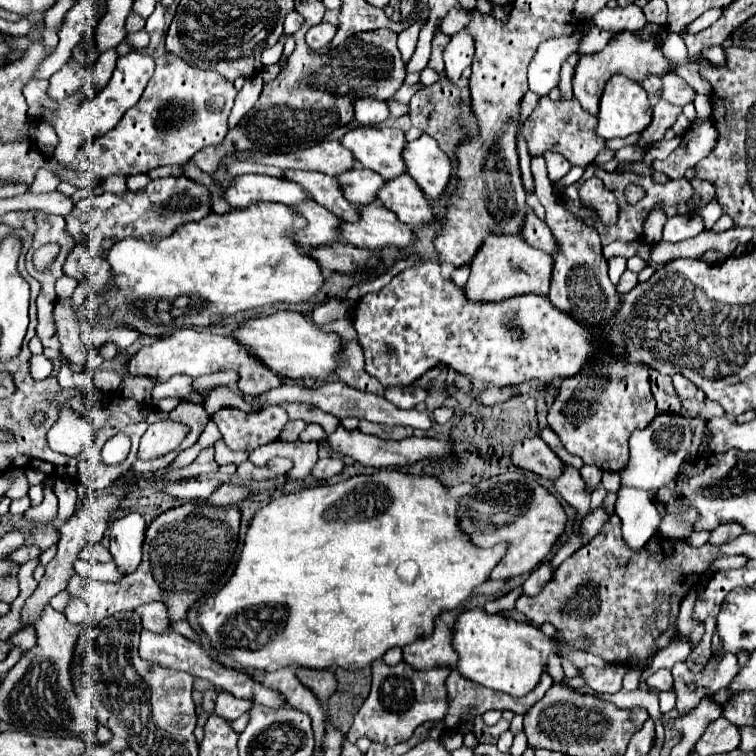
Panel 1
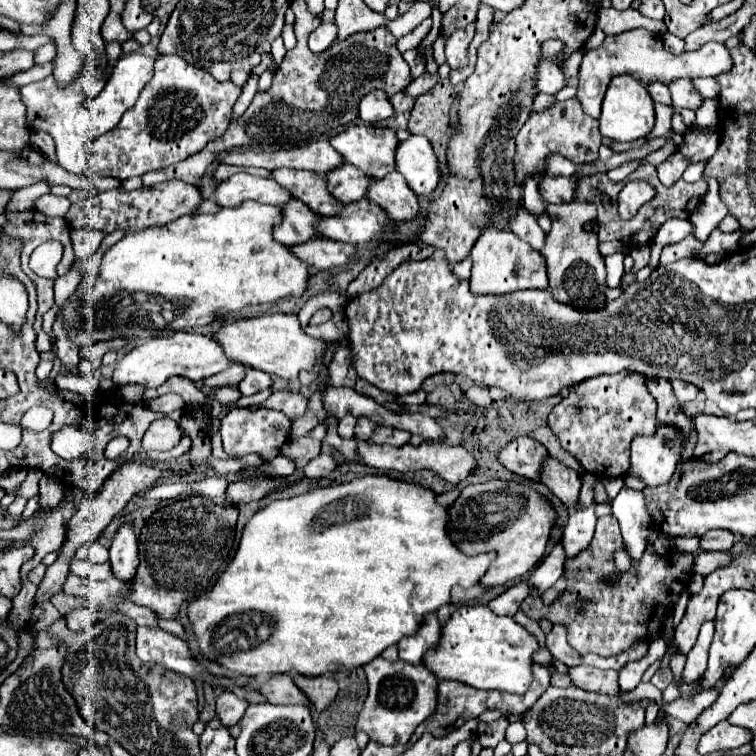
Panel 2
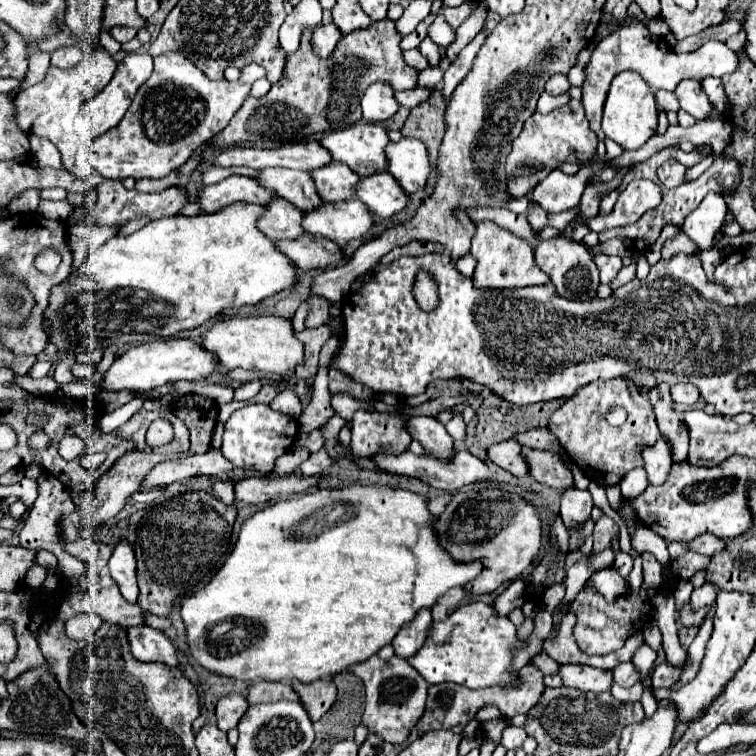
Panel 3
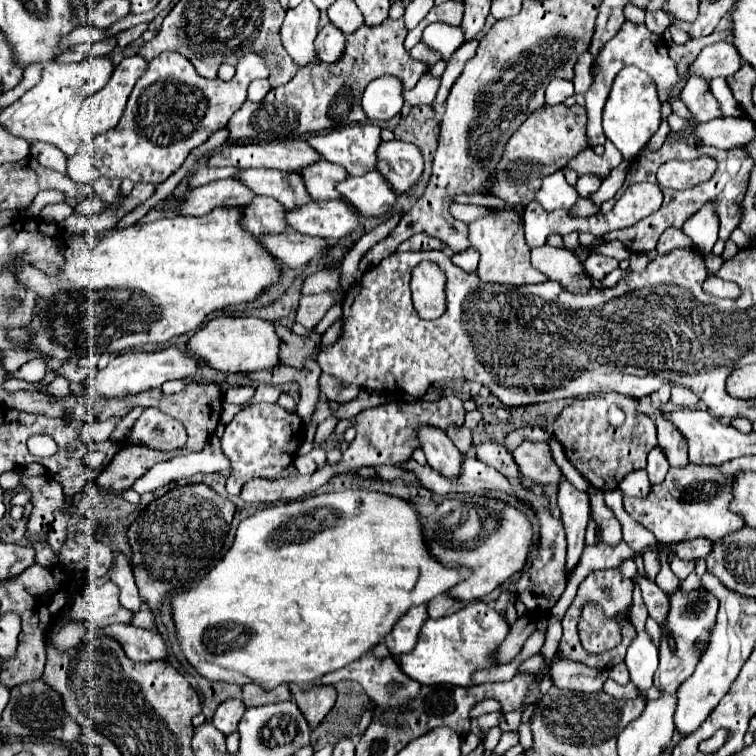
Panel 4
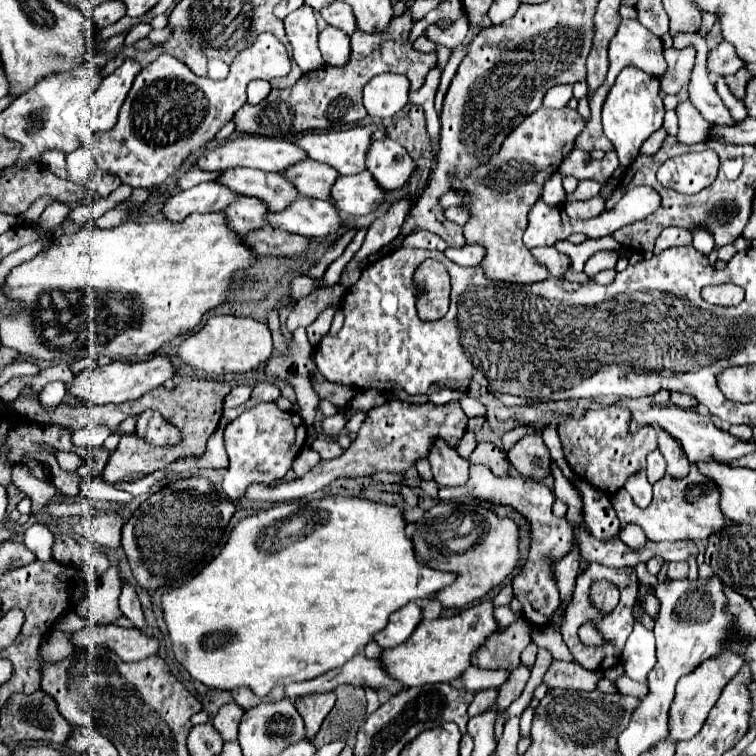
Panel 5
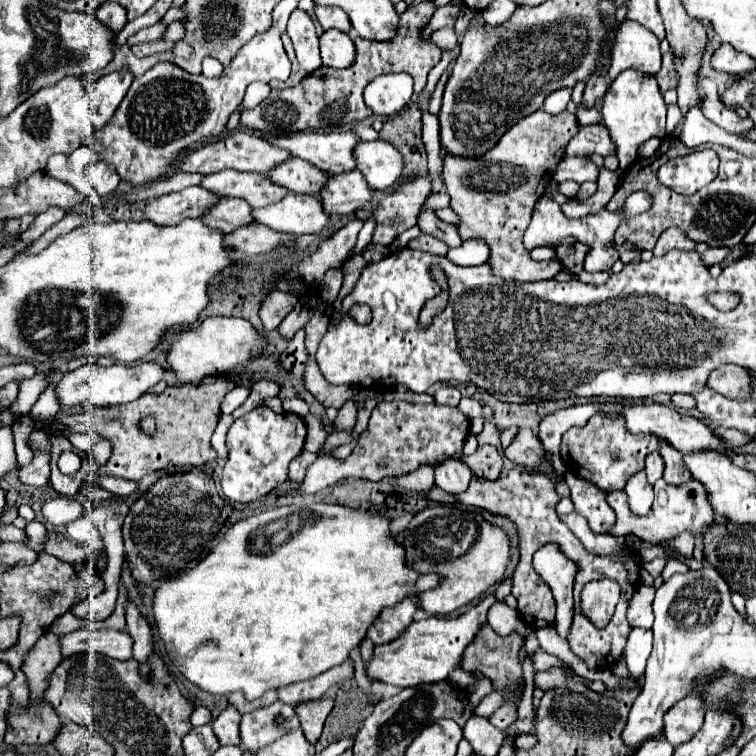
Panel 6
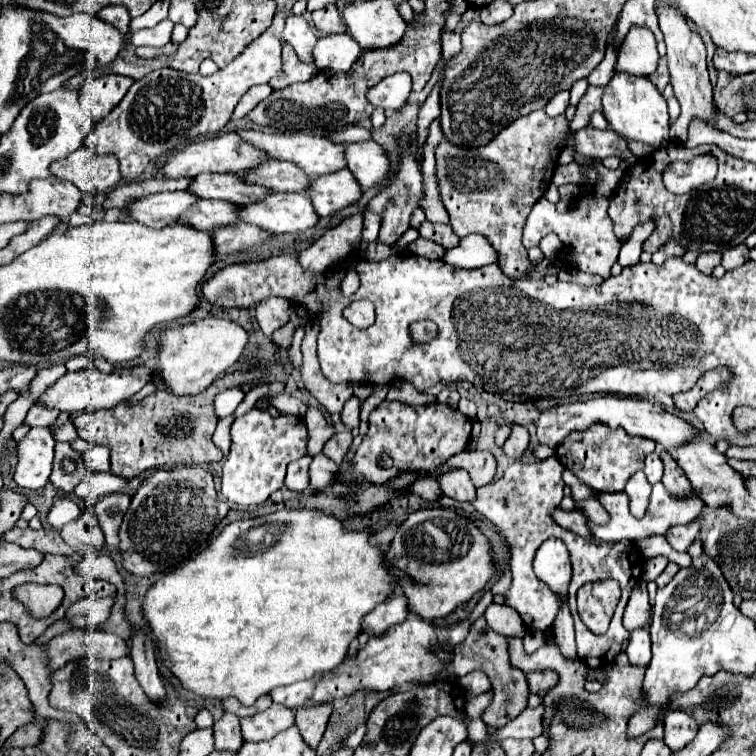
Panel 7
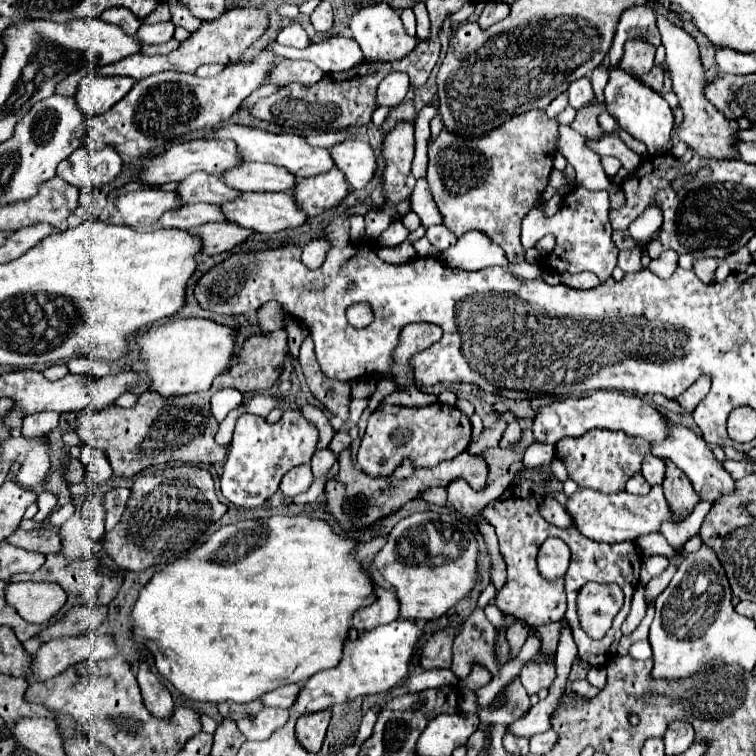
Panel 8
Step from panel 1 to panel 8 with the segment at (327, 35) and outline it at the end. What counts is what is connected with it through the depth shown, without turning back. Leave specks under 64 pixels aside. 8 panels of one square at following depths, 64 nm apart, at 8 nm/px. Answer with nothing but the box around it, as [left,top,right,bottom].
[270,36,364,72]

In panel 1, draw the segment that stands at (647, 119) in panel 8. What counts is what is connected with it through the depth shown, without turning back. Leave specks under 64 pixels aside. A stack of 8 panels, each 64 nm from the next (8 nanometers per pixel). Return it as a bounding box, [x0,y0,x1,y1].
[596,76,652,140]

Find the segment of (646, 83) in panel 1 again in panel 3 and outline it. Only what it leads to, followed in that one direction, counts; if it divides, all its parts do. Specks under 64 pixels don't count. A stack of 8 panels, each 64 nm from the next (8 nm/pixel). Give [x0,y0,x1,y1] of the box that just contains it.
[654,90,680,110]

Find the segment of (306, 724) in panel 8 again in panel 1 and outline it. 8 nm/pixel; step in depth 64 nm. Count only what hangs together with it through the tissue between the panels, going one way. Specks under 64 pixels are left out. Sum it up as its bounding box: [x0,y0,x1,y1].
[294,666,336,702]

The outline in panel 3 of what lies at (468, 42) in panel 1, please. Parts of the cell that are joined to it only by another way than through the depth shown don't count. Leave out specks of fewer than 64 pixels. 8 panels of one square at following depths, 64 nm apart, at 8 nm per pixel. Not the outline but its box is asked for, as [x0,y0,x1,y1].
[446,2,486,62]

